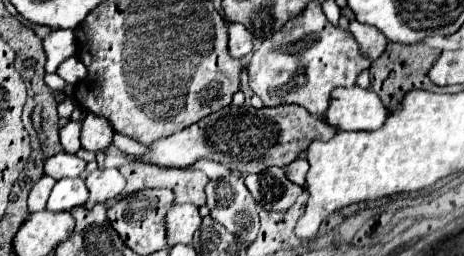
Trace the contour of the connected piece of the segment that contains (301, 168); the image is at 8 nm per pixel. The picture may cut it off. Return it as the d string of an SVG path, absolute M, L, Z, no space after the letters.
M305 156L297 158L295 162L291 162L287 168L285 168L285 174L289 176L289 180L293 180L295 184L299 186L305 186L305 174L307 174L307 168L309 168L309 162Z

